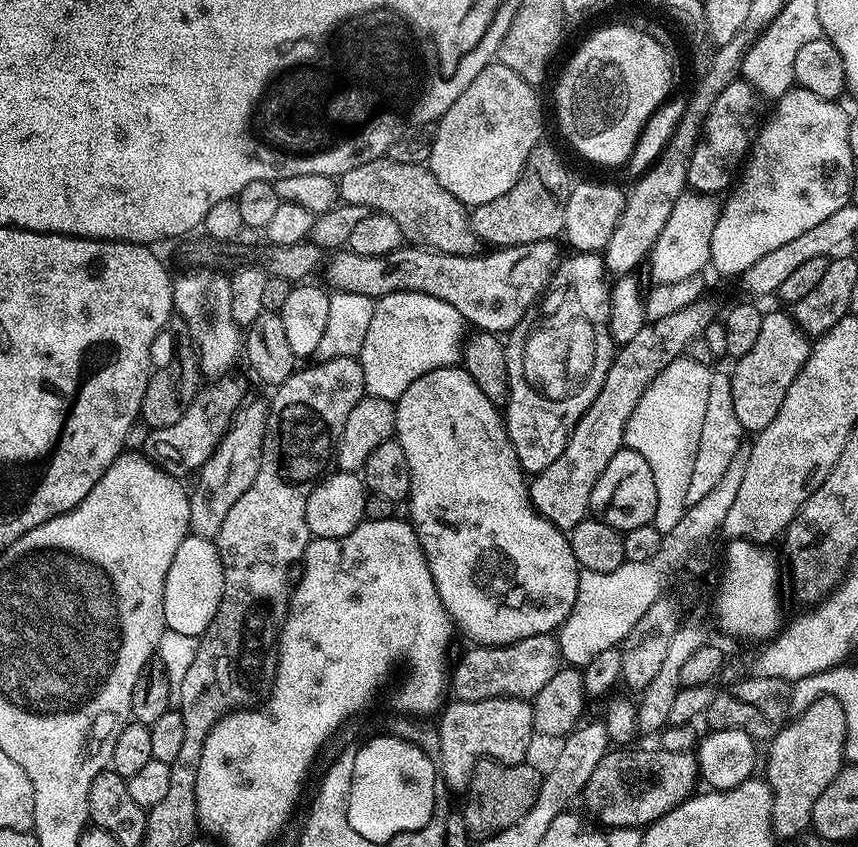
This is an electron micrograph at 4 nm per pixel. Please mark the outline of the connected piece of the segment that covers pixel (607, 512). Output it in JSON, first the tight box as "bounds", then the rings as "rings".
{"bounds":[590,447,657,533],"rings":[[[623,447],[618,454],[614,454],[614,458],[610,458],[606,470],[602,470],[602,478],[594,482],[594,490],[590,494],[590,512],[595,519],[606,522],[606,526],[614,526],[626,533],[652,522],[657,501],[657,487],[649,463],[633,449]]]}

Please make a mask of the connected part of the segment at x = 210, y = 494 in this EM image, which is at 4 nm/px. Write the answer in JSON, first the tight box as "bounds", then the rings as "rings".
{"bounds":[188,399,269,538],"rings":[[[249,399],[236,414],[232,427],[220,439],[210,459],[205,462],[195,477],[196,489],[191,489],[188,501],[190,502],[190,522],[188,523],[191,535],[215,538],[218,530],[222,530],[222,522],[226,514],[250,490],[254,478],[258,478],[258,466],[262,462],[264,449],[264,435],[268,425],[269,405],[260,400]]]}

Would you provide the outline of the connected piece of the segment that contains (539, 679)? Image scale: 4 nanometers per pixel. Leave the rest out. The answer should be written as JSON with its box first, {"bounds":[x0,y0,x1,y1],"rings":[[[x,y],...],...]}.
{"bounds":[450,634,562,702],"rings":[[[538,634],[530,638],[522,638],[513,644],[502,644],[499,646],[472,646],[472,649],[461,658],[455,661],[454,667],[450,672],[450,692],[456,700],[465,700],[466,702],[482,702],[490,698],[514,698],[515,700],[531,701],[532,697],[554,678],[554,674],[562,666],[562,657],[560,655],[560,642],[555,635]]]}

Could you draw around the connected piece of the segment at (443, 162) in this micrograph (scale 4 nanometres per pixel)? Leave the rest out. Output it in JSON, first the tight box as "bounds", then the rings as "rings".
{"bounds":[427,62,541,206],"rings":[[[498,62],[486,65],[482,74],[462,90],[460,96],[451,101],[452,104],[444,112],[440,125],[434,128],[432,152],[428,155],[427,167],[432,169],[434,178],[454,198],[458,198],[466,206],[475,206],[482,202],[494,202],[494,198],[506,194],[514,182],[522,174],[526,166],[526,158],[530,158],[530,150],[541,143],[540,136],[540,100],[536,97],[537,89],[518,78],[514,70],[502,66]]]}

